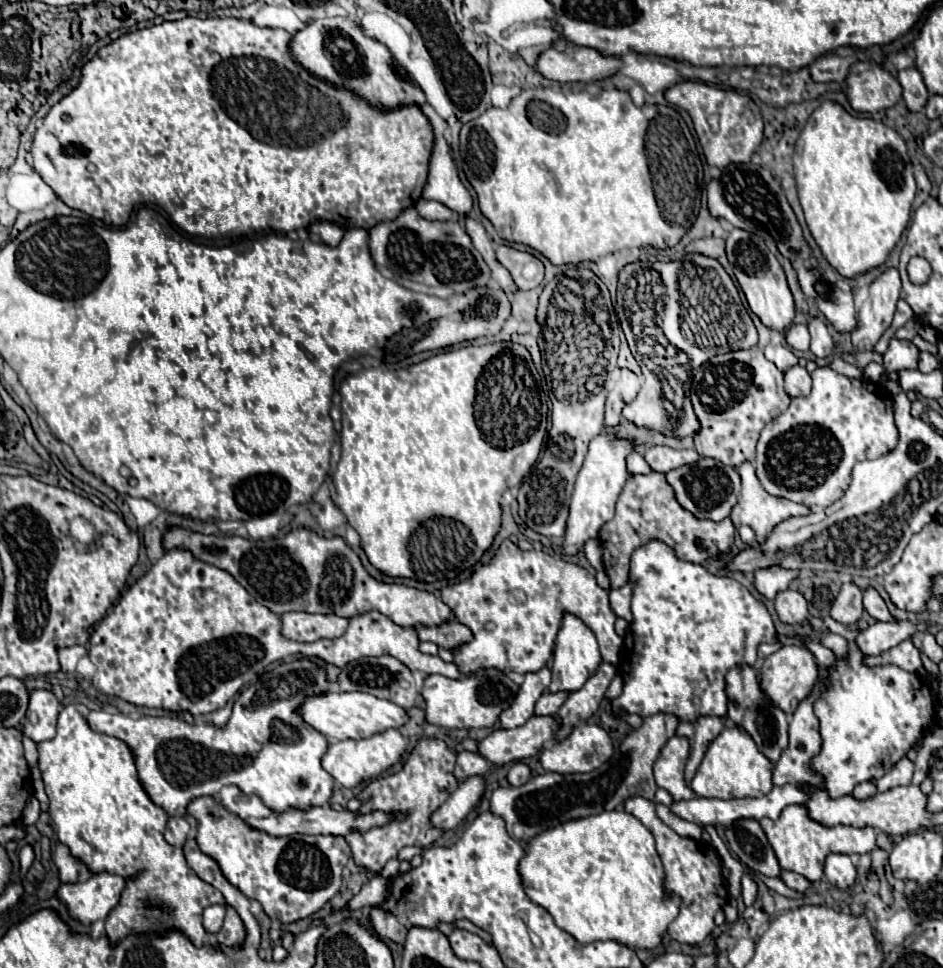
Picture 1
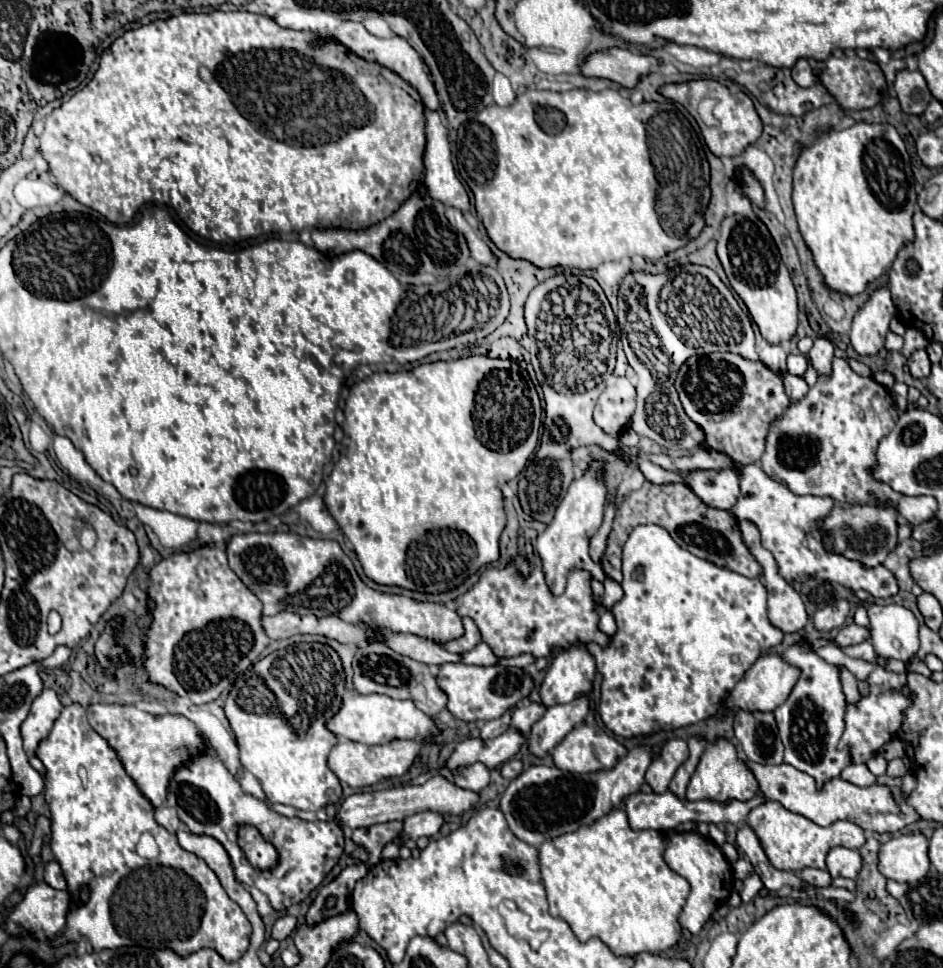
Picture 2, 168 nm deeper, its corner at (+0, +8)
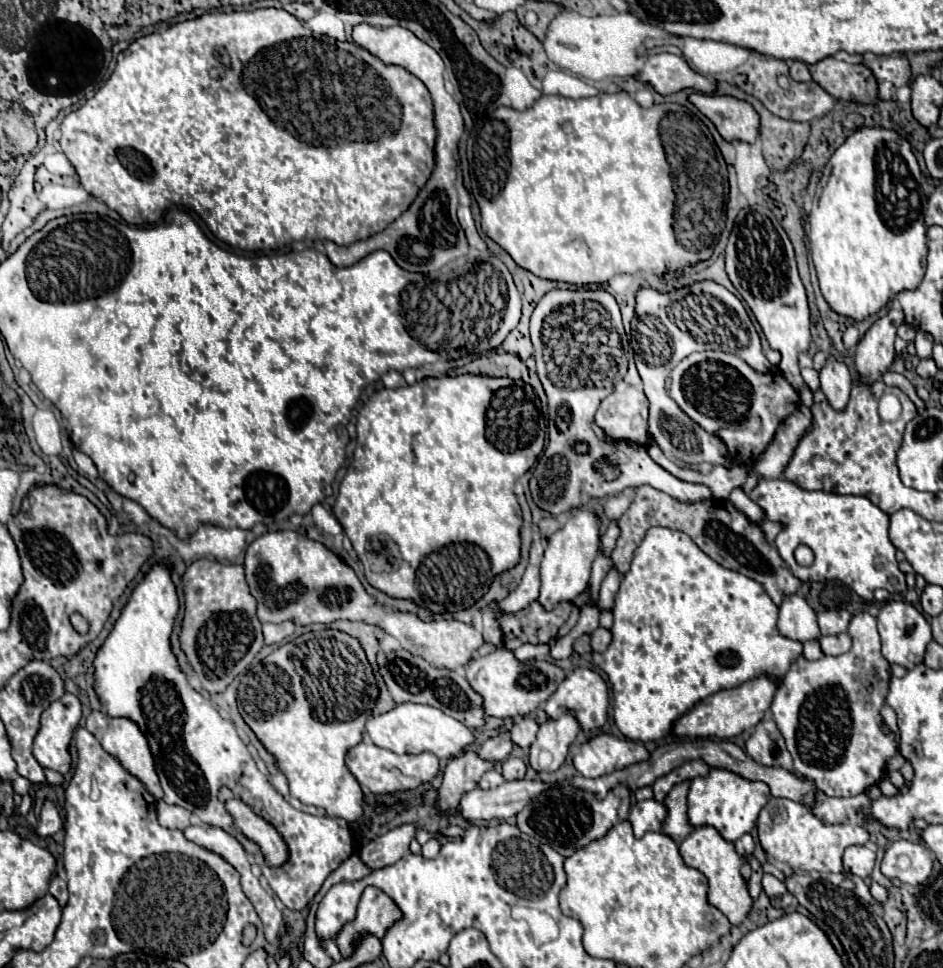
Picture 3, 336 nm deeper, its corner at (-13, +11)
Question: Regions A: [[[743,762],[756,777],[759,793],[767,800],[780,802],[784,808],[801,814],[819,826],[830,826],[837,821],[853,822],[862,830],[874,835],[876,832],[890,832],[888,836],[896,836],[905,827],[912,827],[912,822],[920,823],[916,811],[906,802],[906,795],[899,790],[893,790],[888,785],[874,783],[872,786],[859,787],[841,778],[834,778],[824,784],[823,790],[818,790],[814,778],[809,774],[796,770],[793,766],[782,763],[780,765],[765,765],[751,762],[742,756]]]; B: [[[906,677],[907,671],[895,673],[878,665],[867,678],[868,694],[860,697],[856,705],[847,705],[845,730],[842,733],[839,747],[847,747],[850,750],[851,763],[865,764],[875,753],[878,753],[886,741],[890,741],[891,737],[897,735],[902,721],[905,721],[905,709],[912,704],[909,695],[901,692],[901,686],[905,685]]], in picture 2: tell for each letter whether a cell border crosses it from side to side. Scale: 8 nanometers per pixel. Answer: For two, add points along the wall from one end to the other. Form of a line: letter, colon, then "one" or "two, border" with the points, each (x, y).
A: one
B: one

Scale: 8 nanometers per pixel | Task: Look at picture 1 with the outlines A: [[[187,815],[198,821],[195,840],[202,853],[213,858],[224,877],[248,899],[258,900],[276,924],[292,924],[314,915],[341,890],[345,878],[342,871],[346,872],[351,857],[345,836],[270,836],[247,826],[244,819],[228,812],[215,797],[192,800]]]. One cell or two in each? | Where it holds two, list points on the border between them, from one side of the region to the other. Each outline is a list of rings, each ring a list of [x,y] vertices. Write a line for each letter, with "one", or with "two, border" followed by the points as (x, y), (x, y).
A: one

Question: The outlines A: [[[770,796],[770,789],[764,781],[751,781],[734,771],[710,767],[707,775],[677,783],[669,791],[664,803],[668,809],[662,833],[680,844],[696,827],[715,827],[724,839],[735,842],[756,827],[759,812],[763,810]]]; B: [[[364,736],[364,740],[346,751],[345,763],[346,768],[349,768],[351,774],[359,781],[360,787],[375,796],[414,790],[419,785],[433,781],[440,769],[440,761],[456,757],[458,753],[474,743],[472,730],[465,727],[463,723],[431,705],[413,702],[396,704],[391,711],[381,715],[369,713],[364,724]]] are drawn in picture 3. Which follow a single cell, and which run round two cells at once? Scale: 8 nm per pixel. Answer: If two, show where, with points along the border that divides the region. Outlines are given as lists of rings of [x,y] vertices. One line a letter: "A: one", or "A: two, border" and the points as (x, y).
A: two, border (691, 780), (686, 797), (686, 814), (688, 820), (695, 827)
B: two, border (365, 739), (367, 738), (374, 744), (399, 754), (429, 750), (441, 760)

